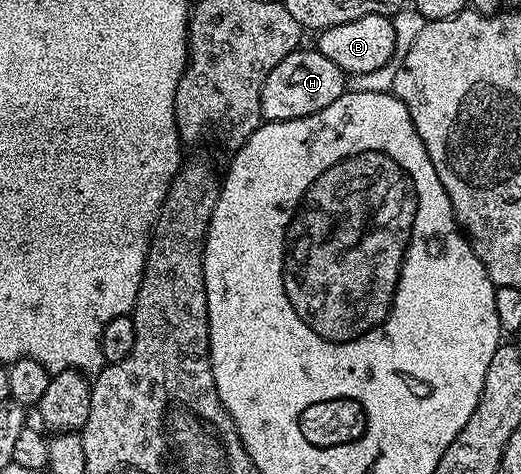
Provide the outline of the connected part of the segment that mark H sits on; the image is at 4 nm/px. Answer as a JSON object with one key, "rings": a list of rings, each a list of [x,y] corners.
{"rings":[[[296,50],[269,70],[269,78],[265,78],[261,86],[261,117],[264,121],[305,118],[325,110],[325,106],[343,96],[347,76],[339,69],[337,62],[329,62],[329,58],[317,50],[303,51]]]}

